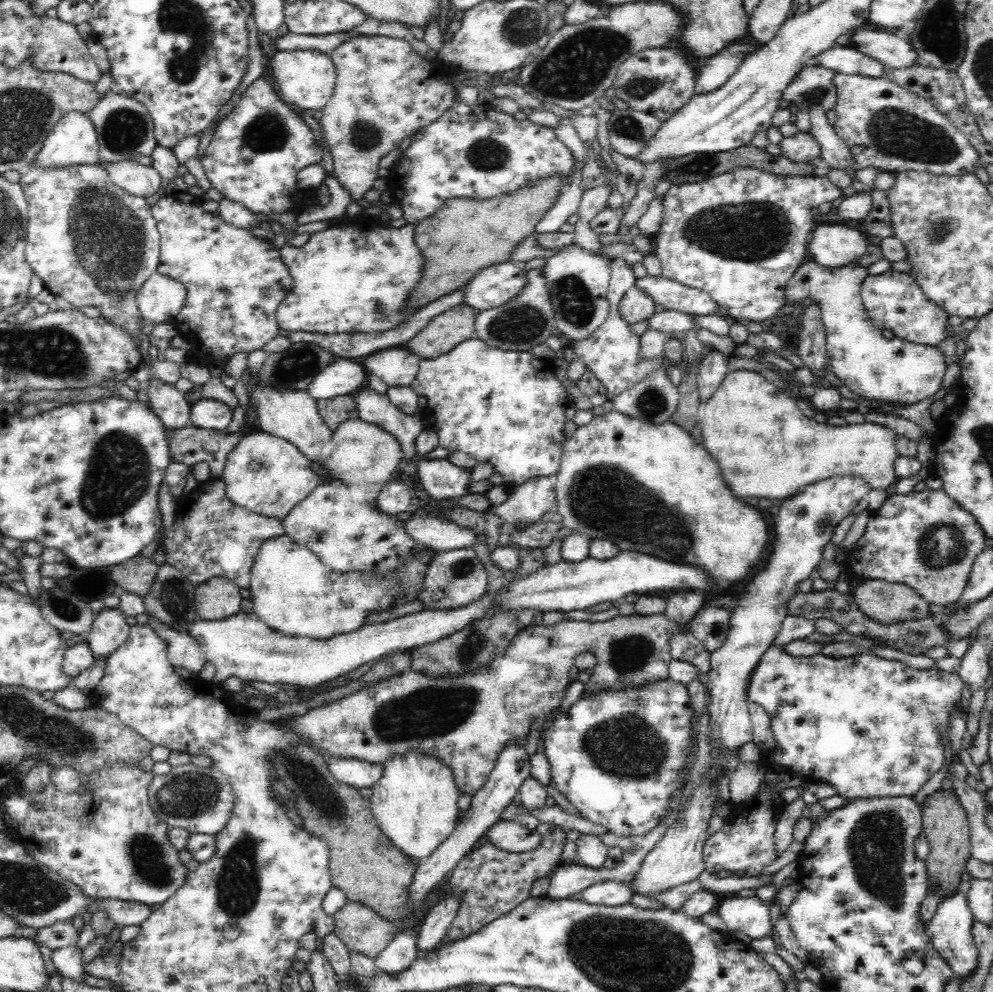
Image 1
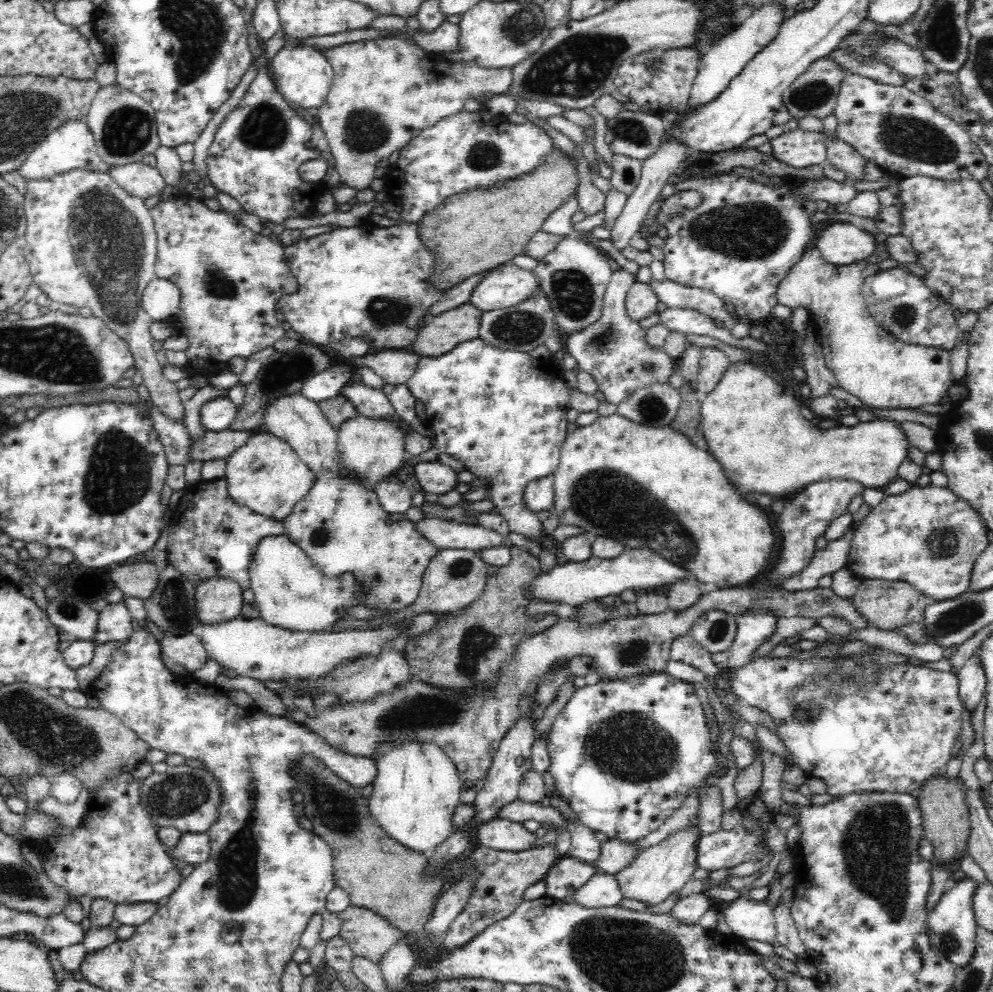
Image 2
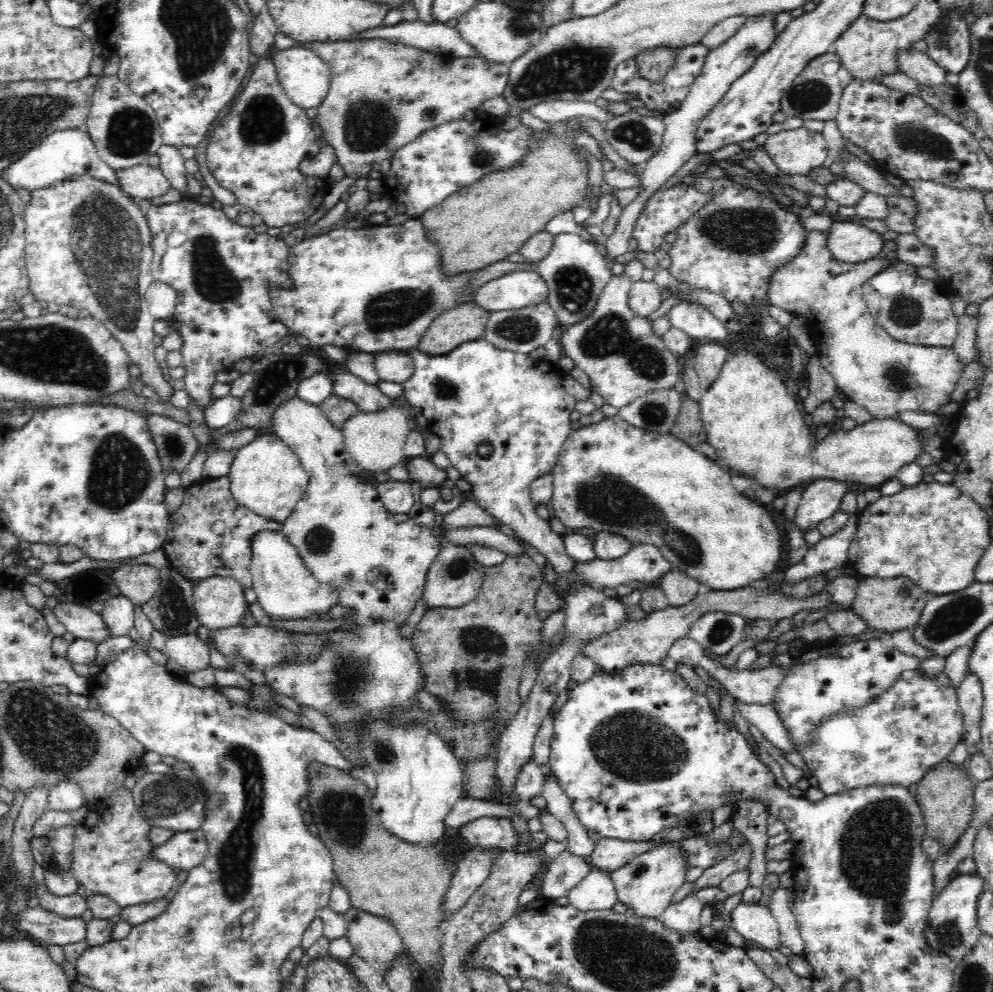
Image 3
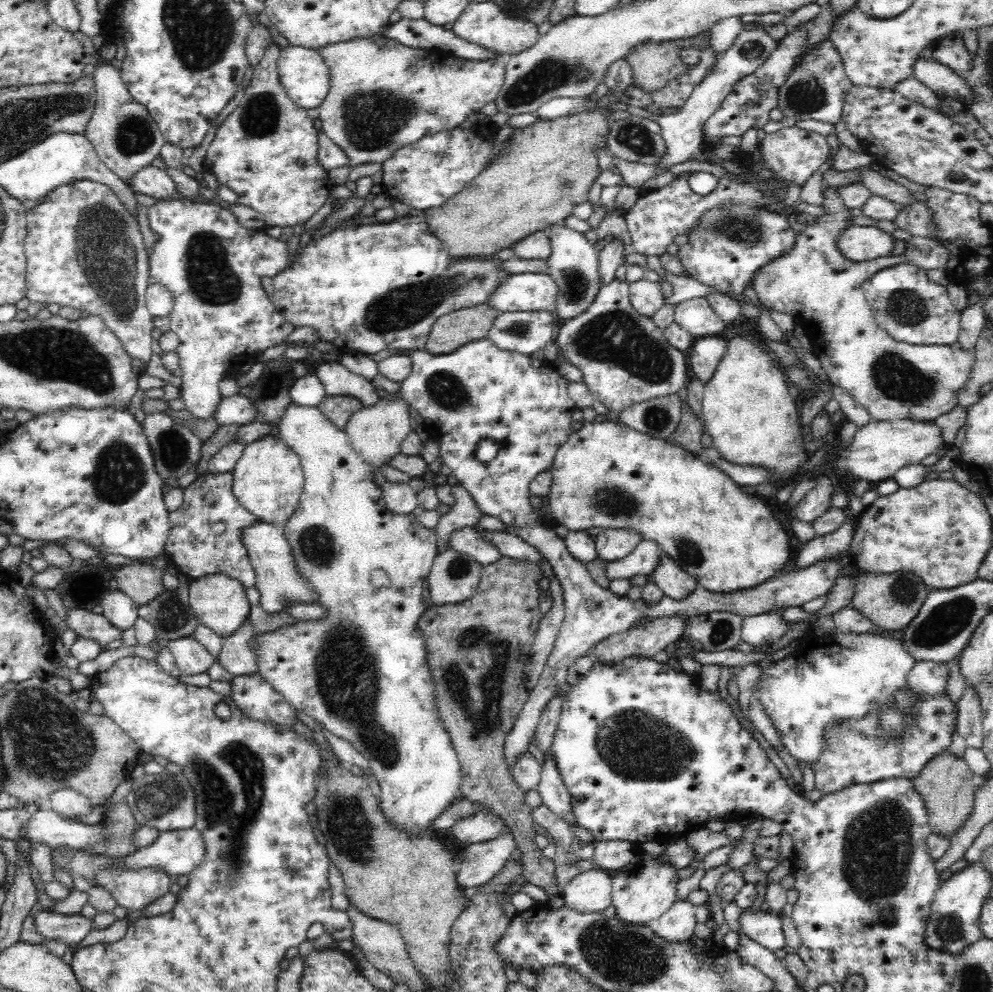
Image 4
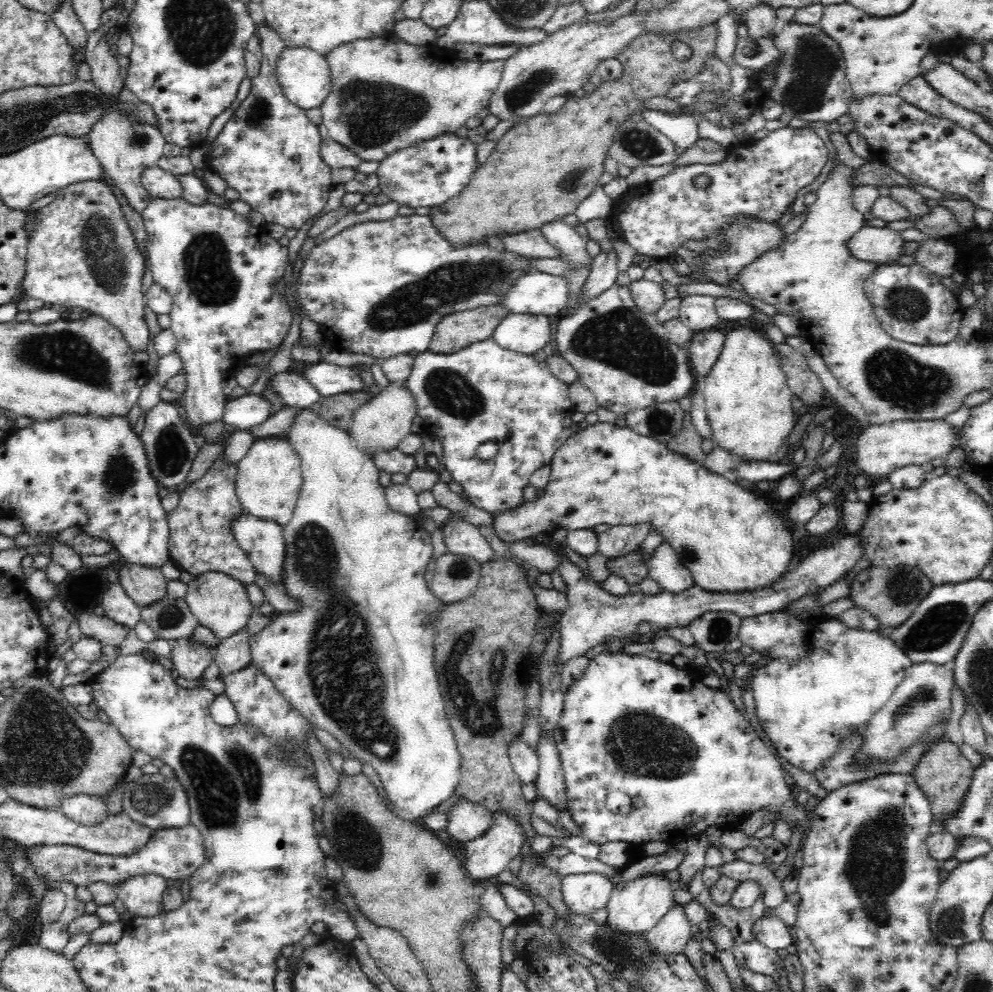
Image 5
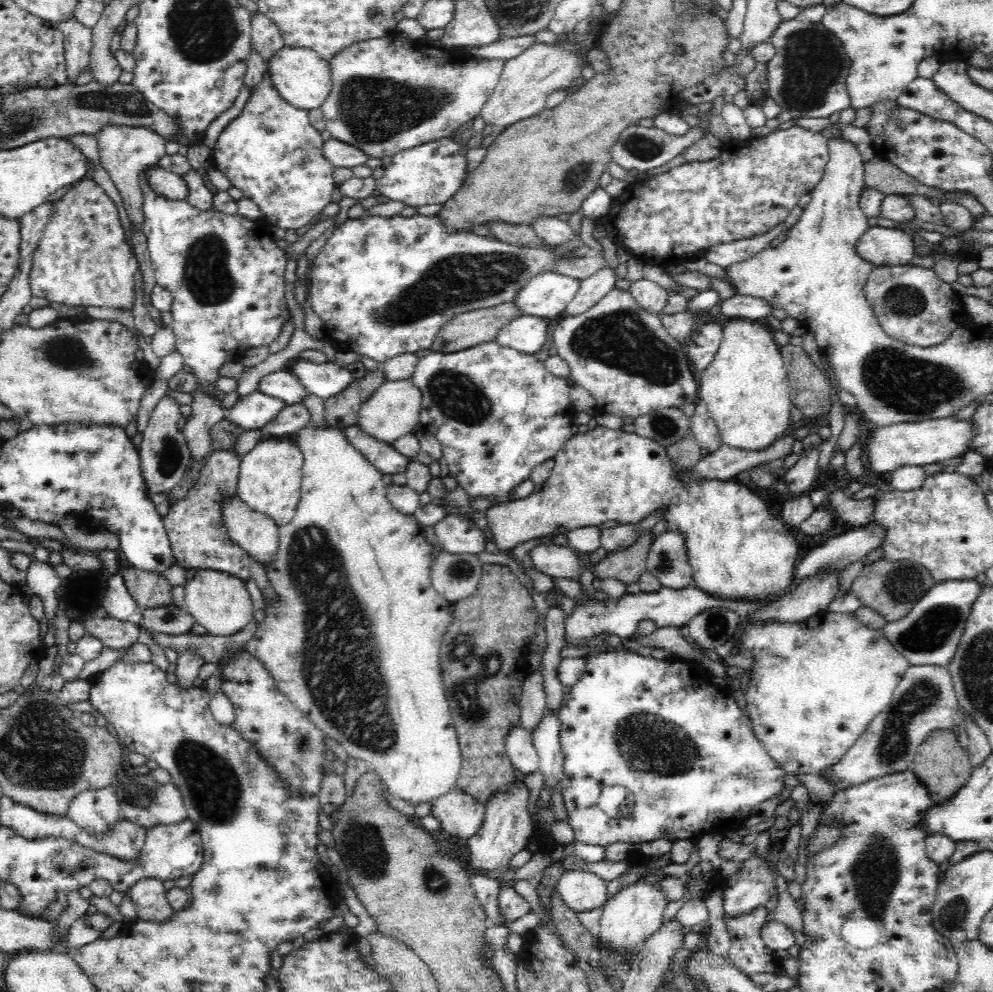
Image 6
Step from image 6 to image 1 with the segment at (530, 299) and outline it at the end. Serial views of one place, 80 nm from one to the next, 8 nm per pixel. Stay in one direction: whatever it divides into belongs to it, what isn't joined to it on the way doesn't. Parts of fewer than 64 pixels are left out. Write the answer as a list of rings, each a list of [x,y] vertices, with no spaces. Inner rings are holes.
[[[512,260],[480,270],[465,286],[465,303],[481,310],[490,310],[514,300],[528,284],[528,274],[520,265]]]

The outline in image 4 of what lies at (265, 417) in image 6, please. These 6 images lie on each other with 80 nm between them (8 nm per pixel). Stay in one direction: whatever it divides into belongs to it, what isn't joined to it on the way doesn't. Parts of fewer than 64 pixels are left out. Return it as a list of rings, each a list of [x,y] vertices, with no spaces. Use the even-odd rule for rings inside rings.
[[[234,393],[229,397],[223,397],[216,410],[214,419],[220,426],[242,426],[253,423],[258,418],[258,408],[245,395]]]

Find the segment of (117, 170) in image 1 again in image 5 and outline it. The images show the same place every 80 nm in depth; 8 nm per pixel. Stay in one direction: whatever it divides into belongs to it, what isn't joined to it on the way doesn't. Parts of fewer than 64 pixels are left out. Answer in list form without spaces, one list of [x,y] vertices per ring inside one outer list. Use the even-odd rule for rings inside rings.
[[[157,165],[142,172],[141,182],[148,195],[170,202],[174,198],[183,198],[184,190],[178,177],[162,170]]]

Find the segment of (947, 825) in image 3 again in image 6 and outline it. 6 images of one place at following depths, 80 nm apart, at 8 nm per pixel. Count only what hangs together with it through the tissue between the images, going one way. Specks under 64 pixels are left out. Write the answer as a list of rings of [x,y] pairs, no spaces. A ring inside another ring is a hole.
[[[946,728],[932,730],[920,744],[919,752],[909,768],[925,783],[932,797],[933,804],[944,802],[954,794],[958,788],[962,788],[968,777],[971,775],[969,757],[966,751],[960,746],[956,733]]]

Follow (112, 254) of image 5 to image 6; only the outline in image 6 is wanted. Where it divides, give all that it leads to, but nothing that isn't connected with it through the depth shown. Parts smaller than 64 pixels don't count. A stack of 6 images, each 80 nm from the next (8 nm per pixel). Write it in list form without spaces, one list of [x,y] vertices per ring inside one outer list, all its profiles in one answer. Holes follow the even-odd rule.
[[[82,180],[68,190],[66,196],[54,206],[54,214],[44,229],[38,248],[34,251],[30,286],[34,297],[45,298],[78,308],[106,306],[128,308],[134,302],[134,273],[138,268],[137,258],[124,239],[124,228],[113,201],[95,182]]]

